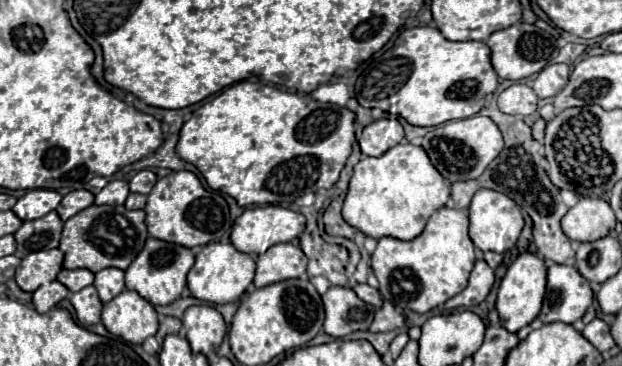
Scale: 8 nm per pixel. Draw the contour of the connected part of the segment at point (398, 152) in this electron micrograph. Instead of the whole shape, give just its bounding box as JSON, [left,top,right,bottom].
[342,143,450,241]

